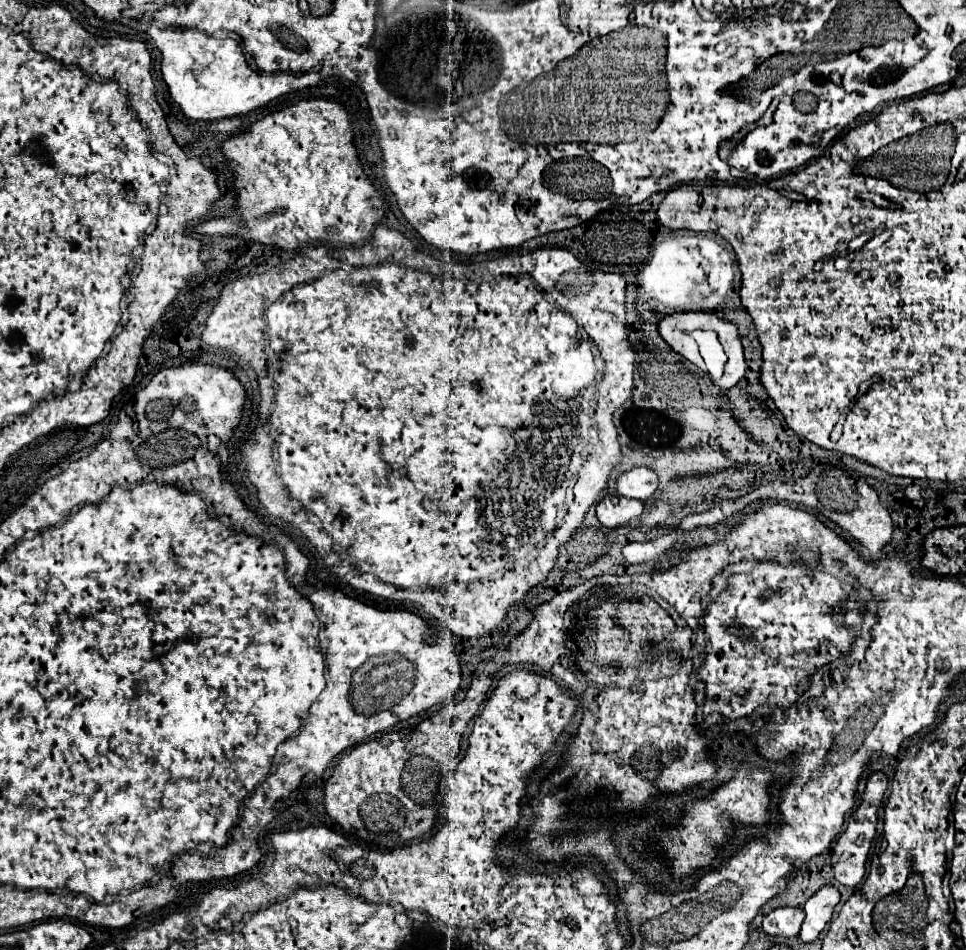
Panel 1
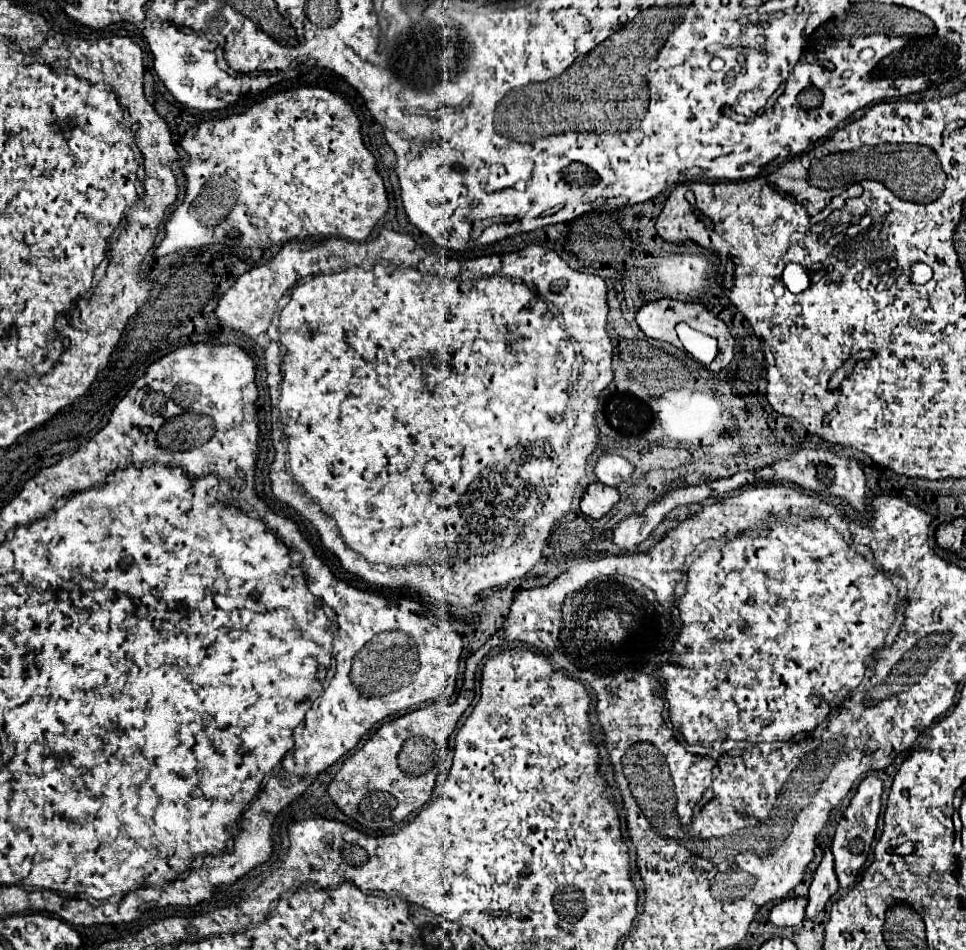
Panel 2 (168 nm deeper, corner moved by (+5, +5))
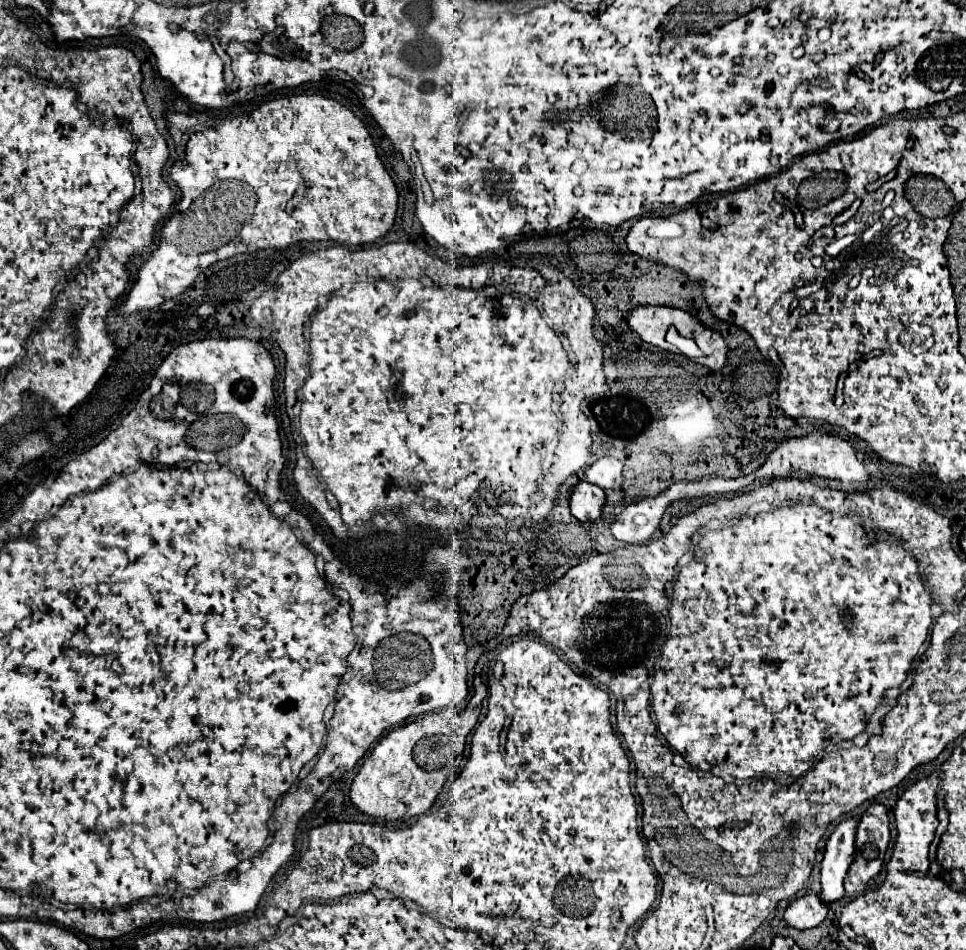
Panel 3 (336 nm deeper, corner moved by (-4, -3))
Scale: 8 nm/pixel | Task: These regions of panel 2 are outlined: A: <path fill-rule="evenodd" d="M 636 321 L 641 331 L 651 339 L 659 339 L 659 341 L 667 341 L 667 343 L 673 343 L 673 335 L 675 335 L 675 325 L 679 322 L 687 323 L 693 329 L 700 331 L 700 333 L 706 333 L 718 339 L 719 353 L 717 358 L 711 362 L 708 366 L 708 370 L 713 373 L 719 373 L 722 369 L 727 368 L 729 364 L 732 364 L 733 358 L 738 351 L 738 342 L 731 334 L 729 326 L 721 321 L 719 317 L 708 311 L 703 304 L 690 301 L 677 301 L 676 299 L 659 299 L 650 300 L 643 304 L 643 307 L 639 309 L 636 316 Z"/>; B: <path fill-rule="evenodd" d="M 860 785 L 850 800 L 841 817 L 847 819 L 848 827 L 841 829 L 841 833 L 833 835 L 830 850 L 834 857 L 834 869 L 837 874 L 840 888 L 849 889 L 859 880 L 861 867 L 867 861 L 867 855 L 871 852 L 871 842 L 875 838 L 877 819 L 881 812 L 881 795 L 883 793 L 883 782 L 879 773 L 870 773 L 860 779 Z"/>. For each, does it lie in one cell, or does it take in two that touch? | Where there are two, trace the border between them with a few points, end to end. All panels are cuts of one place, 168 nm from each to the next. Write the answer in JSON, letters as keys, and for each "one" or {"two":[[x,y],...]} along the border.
{"A":"one","B":"one"}

